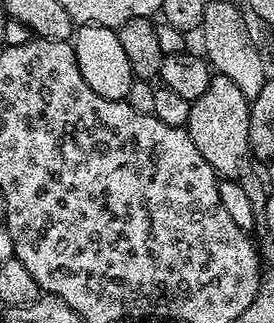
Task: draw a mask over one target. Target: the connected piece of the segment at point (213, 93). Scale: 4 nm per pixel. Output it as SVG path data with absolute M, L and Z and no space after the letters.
M215 74L212 75L209 86L201 98L191 101L189 118L185 125L189 138L193 138L193 146L201 150L201 158L209 162L214 172L223 178L235 178L239 171L246 166L251 156L251 143L249 142L249 114L250 103L241 94L229 78Z

